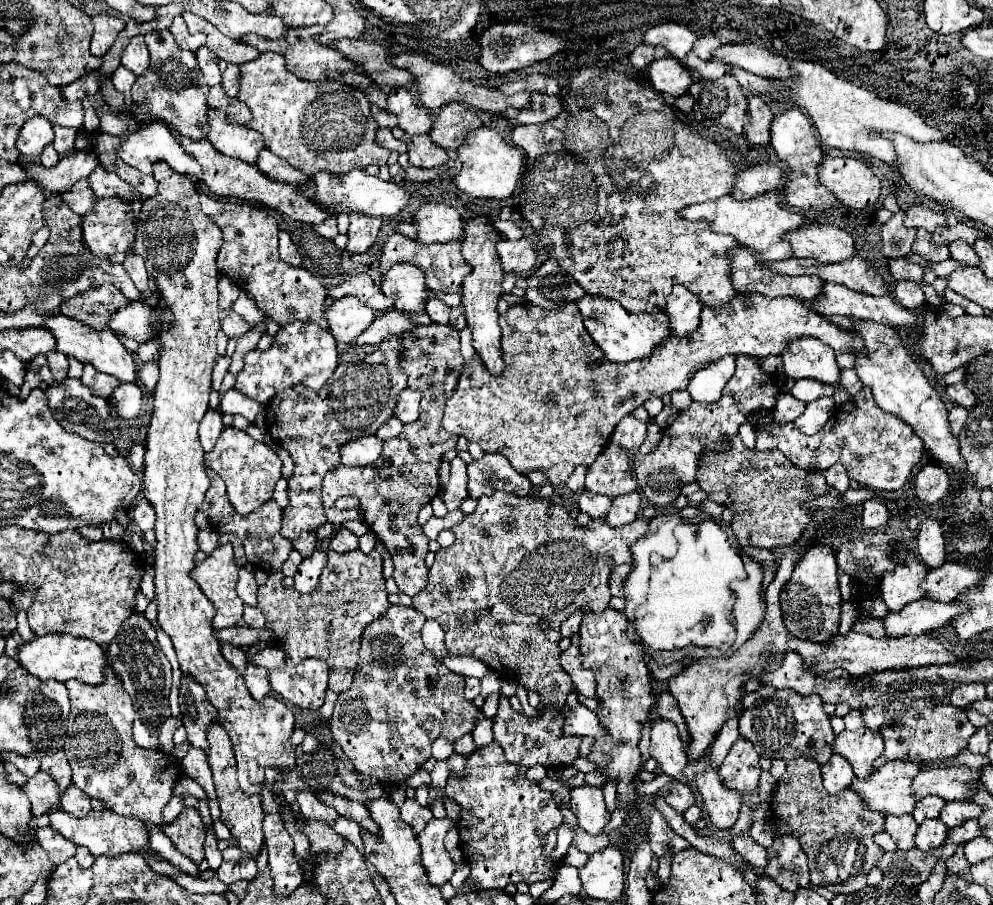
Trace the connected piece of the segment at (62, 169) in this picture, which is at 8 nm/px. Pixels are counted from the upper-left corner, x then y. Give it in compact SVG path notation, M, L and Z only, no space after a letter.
M71 151L53 167L43 167L25 159L19 159L17 165L21 165L29 173L29 177L49 193L61 193L69 189L75 181L89 177L99 161L93 151Z

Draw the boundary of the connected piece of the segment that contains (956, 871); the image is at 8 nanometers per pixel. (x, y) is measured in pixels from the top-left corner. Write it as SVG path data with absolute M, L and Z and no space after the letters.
M959 847L957 853L947 859L947 871L953 873L953 875L959 875L959 877L965 879L967 883L971 881L971 877L969 877L969 861L967 861L965 855L963 855L963 847Z

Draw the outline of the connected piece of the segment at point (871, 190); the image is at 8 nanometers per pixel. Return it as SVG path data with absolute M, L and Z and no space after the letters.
M823 157L819 165L821 183L851 209L865 209L875 205L881 193L879 179L869 165L857 159Z

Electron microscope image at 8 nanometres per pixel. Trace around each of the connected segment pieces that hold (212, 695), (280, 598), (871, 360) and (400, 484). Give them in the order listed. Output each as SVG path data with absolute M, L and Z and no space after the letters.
M157 161L153 165L153 177L159 185L157 195L143 201L133 251L145 259L147 273L157 283L161 299L167 305L167 313L161 317L161 377L153 393L155 409L147 431L143 479L143 497L153 505L157 513L157 543L153 563L155 599L159 611L157 621L173 641L181 671L205 687L209 703L219 711L219 725L223 725L233 741L243 793L261 795L261 787L267 783L267 767L275 767L281 773L295 767L295 749L289 743L289 737L293 733L293 713L285 703L273 697L267 697L263 703L257 703L251 697L249 689L245 687L243 675L221 655L221 643L215 639L211 625L215 613L213 603L189 577L191 569L195 567L193 557L199 551L199 529L193 517L205 497L205 491L209 489L209 477L203 463L205 451L199 443L197 429L209 407L211 373L219 357L219 273L215 261L223 237L217 223L201 211L197 187L189 177L173 171L163 161Z
M359 549L341 555L329 551L329 561L319 585L311 593L297 593L295 587L285 587L285 575L281 571L269 571L267 581L259 587L257 607L263 611L267 619L265 627L273 633L275 643L283 647L285 659L293 665L309 657L323 659L329 667L329 689L335 693L343 693L351 687L359 663L363 629L389 607L381 569L383 557L377 549L369 555Z
M853 319L853 331L859 333L865 341L865 351L855 353L855 373L859 379L871 387L875 403L887 411L893 413L895 417L903 419L913 427L913 431L923 439L925 449L941 463L951 465L965 481L971 481L965 461L959 453L959 441L949 433L949 421L947 421L947 409L937 395L937 391L929 385L925 379L923 371L917 367L917 363L907 355L899 335L895 329L875 323L875 321L865 321L865 319Z
M431 325L405 331L401 335L401 369L407 375L411 389L421 389L425 401L421 401L419 419L405 425L403 431L383 443L381 459L367 467L345 467L337 465L329 469L323 479L323 507L329 509L343 495L359 499L359 511L369 529L385 545L393 559L393 579L401 593L415 597L427 585L425 555L429 539L423 527L417 523L417 513L423 505L439 493L439 465L443 453L455 449L457 435L447 433L441 427L445 401L453 395L457 377L463 369L463 357L459 353L459 331L451 325Z

